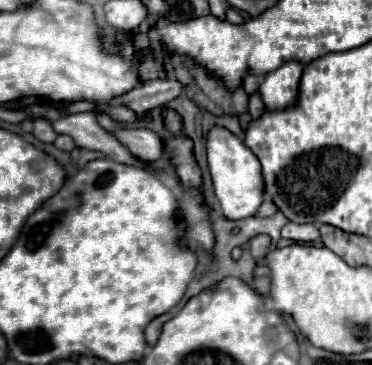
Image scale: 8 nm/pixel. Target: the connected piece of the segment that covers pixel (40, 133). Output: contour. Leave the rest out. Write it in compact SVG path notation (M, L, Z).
M37 118L33 122L33 136L41 142L53 142L57 138L55 130L51 128L51 124L45 120L45 118Z

